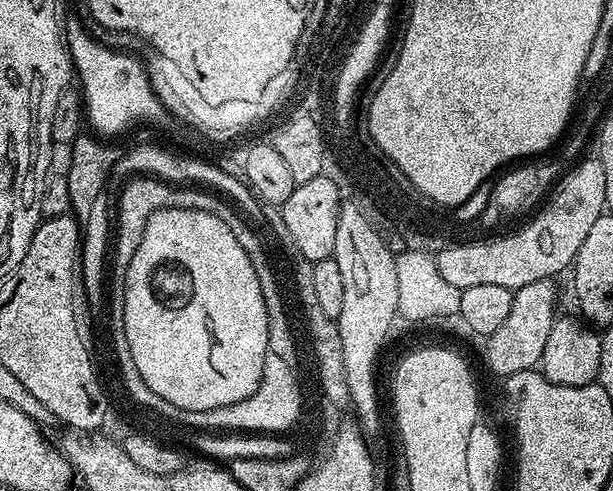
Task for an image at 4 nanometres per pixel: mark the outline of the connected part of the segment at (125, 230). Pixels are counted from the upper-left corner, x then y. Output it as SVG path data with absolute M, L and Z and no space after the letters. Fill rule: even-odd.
M133 177L128 180L119 192L117 203L117 243L111 247L111 263L117 266L118 272L125 272L131 257L135 257L135 249L139 249L139 241L143 237L143 229L147 229L147 221L151 213L159 209L199 209L203 213L211 213L235 233L235 241L243 245L243 249L251 257L251 265L255 265L255 273L259 277L259 289L263 289L263 297L267 305L267 341L269 350L281 351L279 357L283 360L293 359L293 343L289 343L289 327L285 327L285 315L281 315L281 303L277 303L277 291L273 291L273 279L269 279L271 272L275 270L274 264L267 267L265 264L271 261L270 256L261 245L261 239L248 227L246 216L236 206L230 205L220 194L209 189L198 189L193 185L174 185L172 182L164 182L154 177Z

